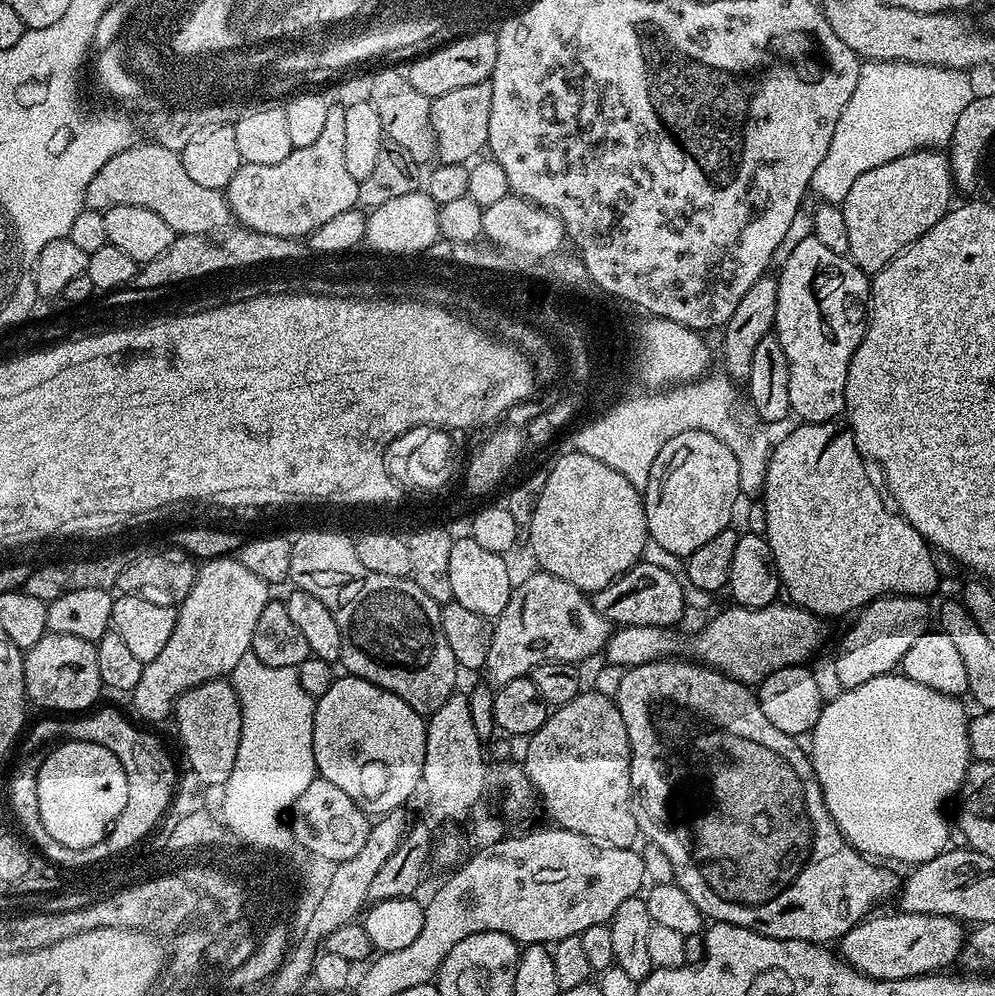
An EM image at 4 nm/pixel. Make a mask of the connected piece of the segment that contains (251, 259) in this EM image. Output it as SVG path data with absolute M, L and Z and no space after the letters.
M236 226L231 230L221 230L206 236L198 234L177 235L162 255L154 258L149 264L143 265L137 271L136 277L140 279L140 285L153 285L167 283L168 280L181 280L195 276L228 274L233 270L247 269L244 268L247 264L264 264L267 260L280 260L283 256L296 256L300 252L298 245L296 240L252 232L243 226Z

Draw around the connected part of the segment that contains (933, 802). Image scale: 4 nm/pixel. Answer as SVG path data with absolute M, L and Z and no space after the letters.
M889 674L870 678L870 682L862 682L862 686L846 688L838 694L838 698L825 703L822 714L818 722L812 727L811 734L814 738L814 750L810 754L812 769L816 771L816 777L820 783L820 789L824 791L824 801L834 818L834 822L840 827L840 832L844 839L856 849L857 852L869 857L879 858L884 862L897 860L900 864L915 866L925 864L932 860L938 853L945 851L948 845L948 832L950 820L944 817L944 803L948 799L955 797L959 793L960 787L964 784L964 779L968 773L974 757L970 738L968 737L969 713L964 713L961 701L955 696L947 696L938 690L930 690L930 686L922 686L914 682L903 674Z

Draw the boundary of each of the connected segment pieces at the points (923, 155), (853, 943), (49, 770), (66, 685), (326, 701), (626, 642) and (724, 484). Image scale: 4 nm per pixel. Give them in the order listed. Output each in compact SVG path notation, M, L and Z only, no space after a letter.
M921 150L902 154L902 158L894 158L890 162L882 162L882 166L874 166L874 170L866 170L850 186L850 194L846 194L843 202L846 231L850 237L848 256L865 274L880 272L898 253L910 247L922 234L930 231L942 217L953 207L952 167L948 165L948 157L940 150Z
M897 911L896 916L879 915L873 914L861 920L838 941L838 952L843 963L859 968L865 976L875 980L901 980L951 969L948 967L966 948L965 925L949 916L902 911Z
M66 740L40 761L36 779L36 809L40 824L56 842L82 850L102 842L126 806L126 770L106 746L94 742Z
M45 632L38 642L34 642L32 648L24 652L24 691L31 703L33 700L40 708L53 708L60 712L56 714L80 714L91 709L97 703L95 700L99 698L100 692L102 693L95 643L86 638L74 638L74 634Z
M351 674L337 675L315 706L314 762L319 779L334 782L373 817L403 809L424 774L425 717L393 692Z
M791 602L767 604L761 608L731 607L718 613L713 620L706 621L693 636L688 636L685 640L676 636L675 627L617 627L604 645L603 659L627 670L651 660L665 659L669 654L675 653L672 651L677 648L680 651L677 653L712 668L715 672L734 678L740 684L756 686L770 674L774 674L774 670L803 665L821 651L825 621L813 612L797 608Z
M690 430L670 438L647 474L648 485L642 495L648 535L658 546L670 550L670 554L687 558L698 546L710 542L714 534L722 534L733 523L732 511L742 483L738 458L714 434Z

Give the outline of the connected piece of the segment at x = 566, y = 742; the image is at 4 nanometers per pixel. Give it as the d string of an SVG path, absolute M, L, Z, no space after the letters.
M582 690L573 700L555 709L547 722L527 737L525 744L528 745L524 748L522 761L524 773L555 827L582 834L611 848L630 848L637 843L638 829L632 813L630 786L630 734L613 697L595 690Z

